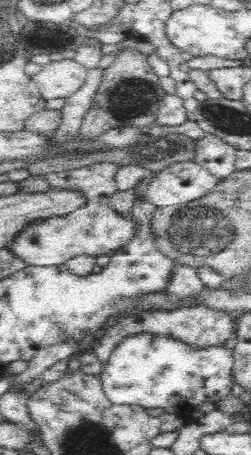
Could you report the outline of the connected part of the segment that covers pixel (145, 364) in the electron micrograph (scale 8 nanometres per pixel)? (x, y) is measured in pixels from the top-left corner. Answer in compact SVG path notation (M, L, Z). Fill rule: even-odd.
M137 332L125 336L109 354L100 372L107 398L117 405L159 408L165 413L186 415L200 404L221 402L235 384L233 349L221 346L197 348L170 336Z

